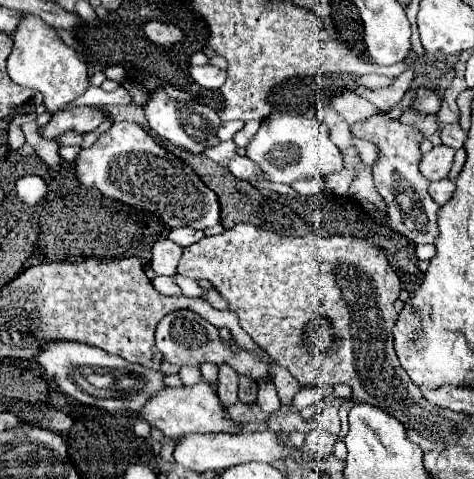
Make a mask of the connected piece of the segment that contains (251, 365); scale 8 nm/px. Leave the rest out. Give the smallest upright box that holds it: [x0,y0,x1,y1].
[156,311,274,381]

